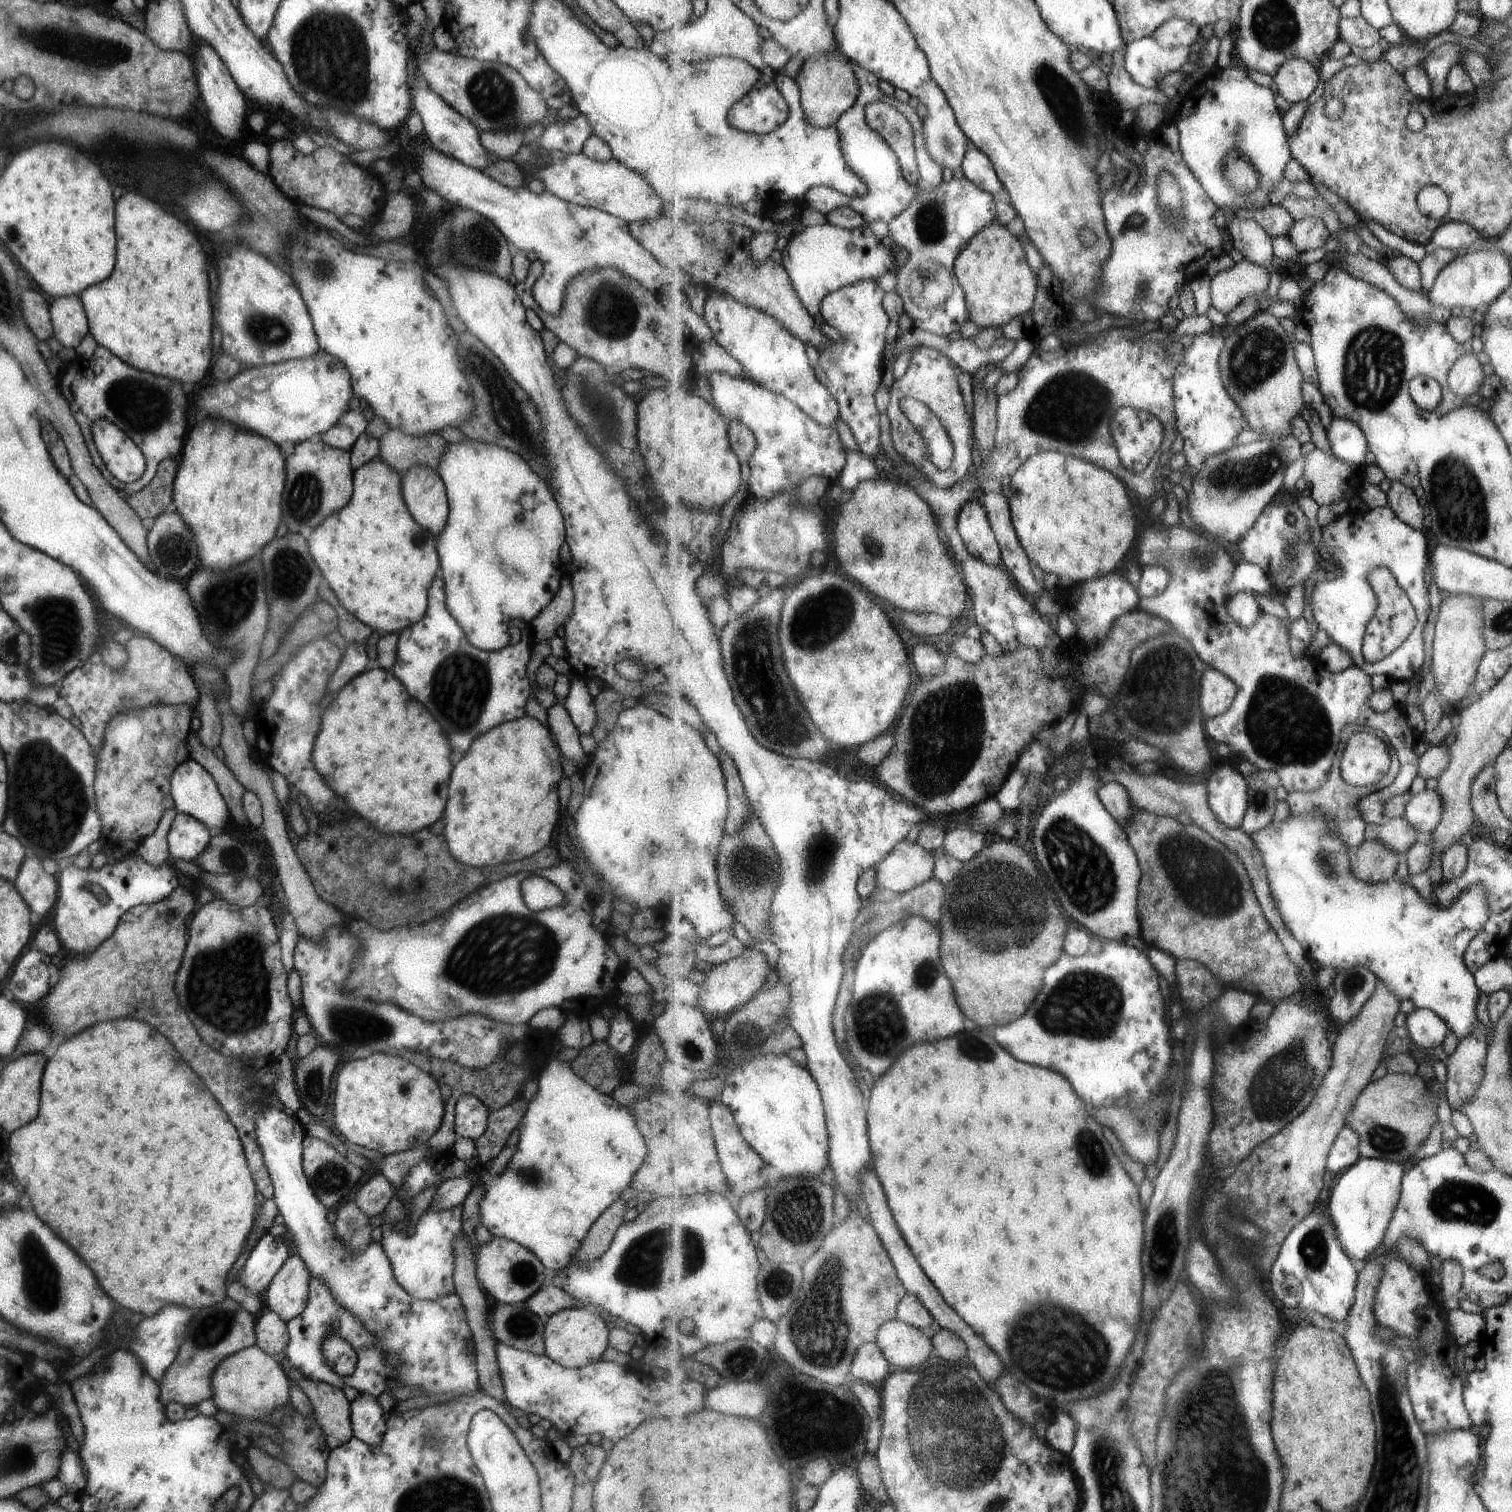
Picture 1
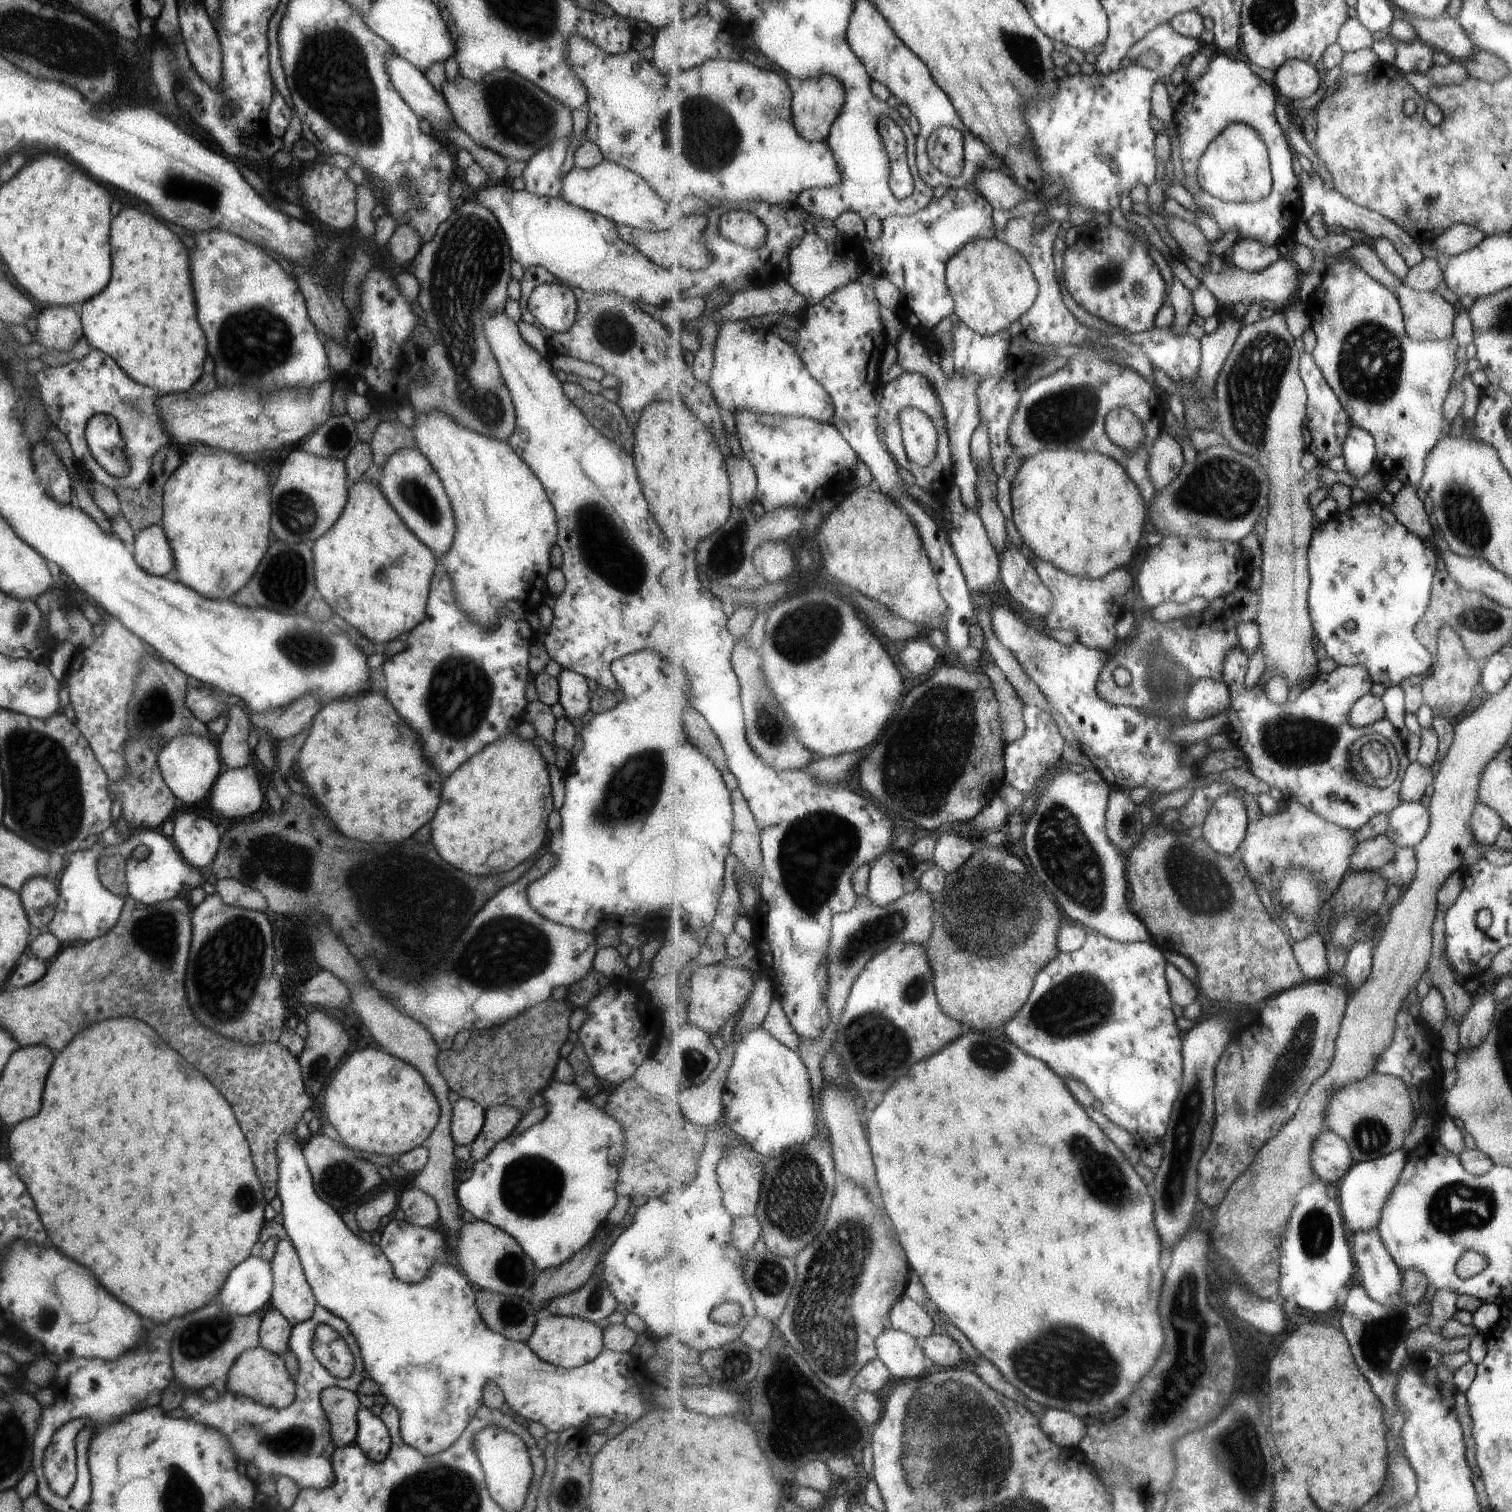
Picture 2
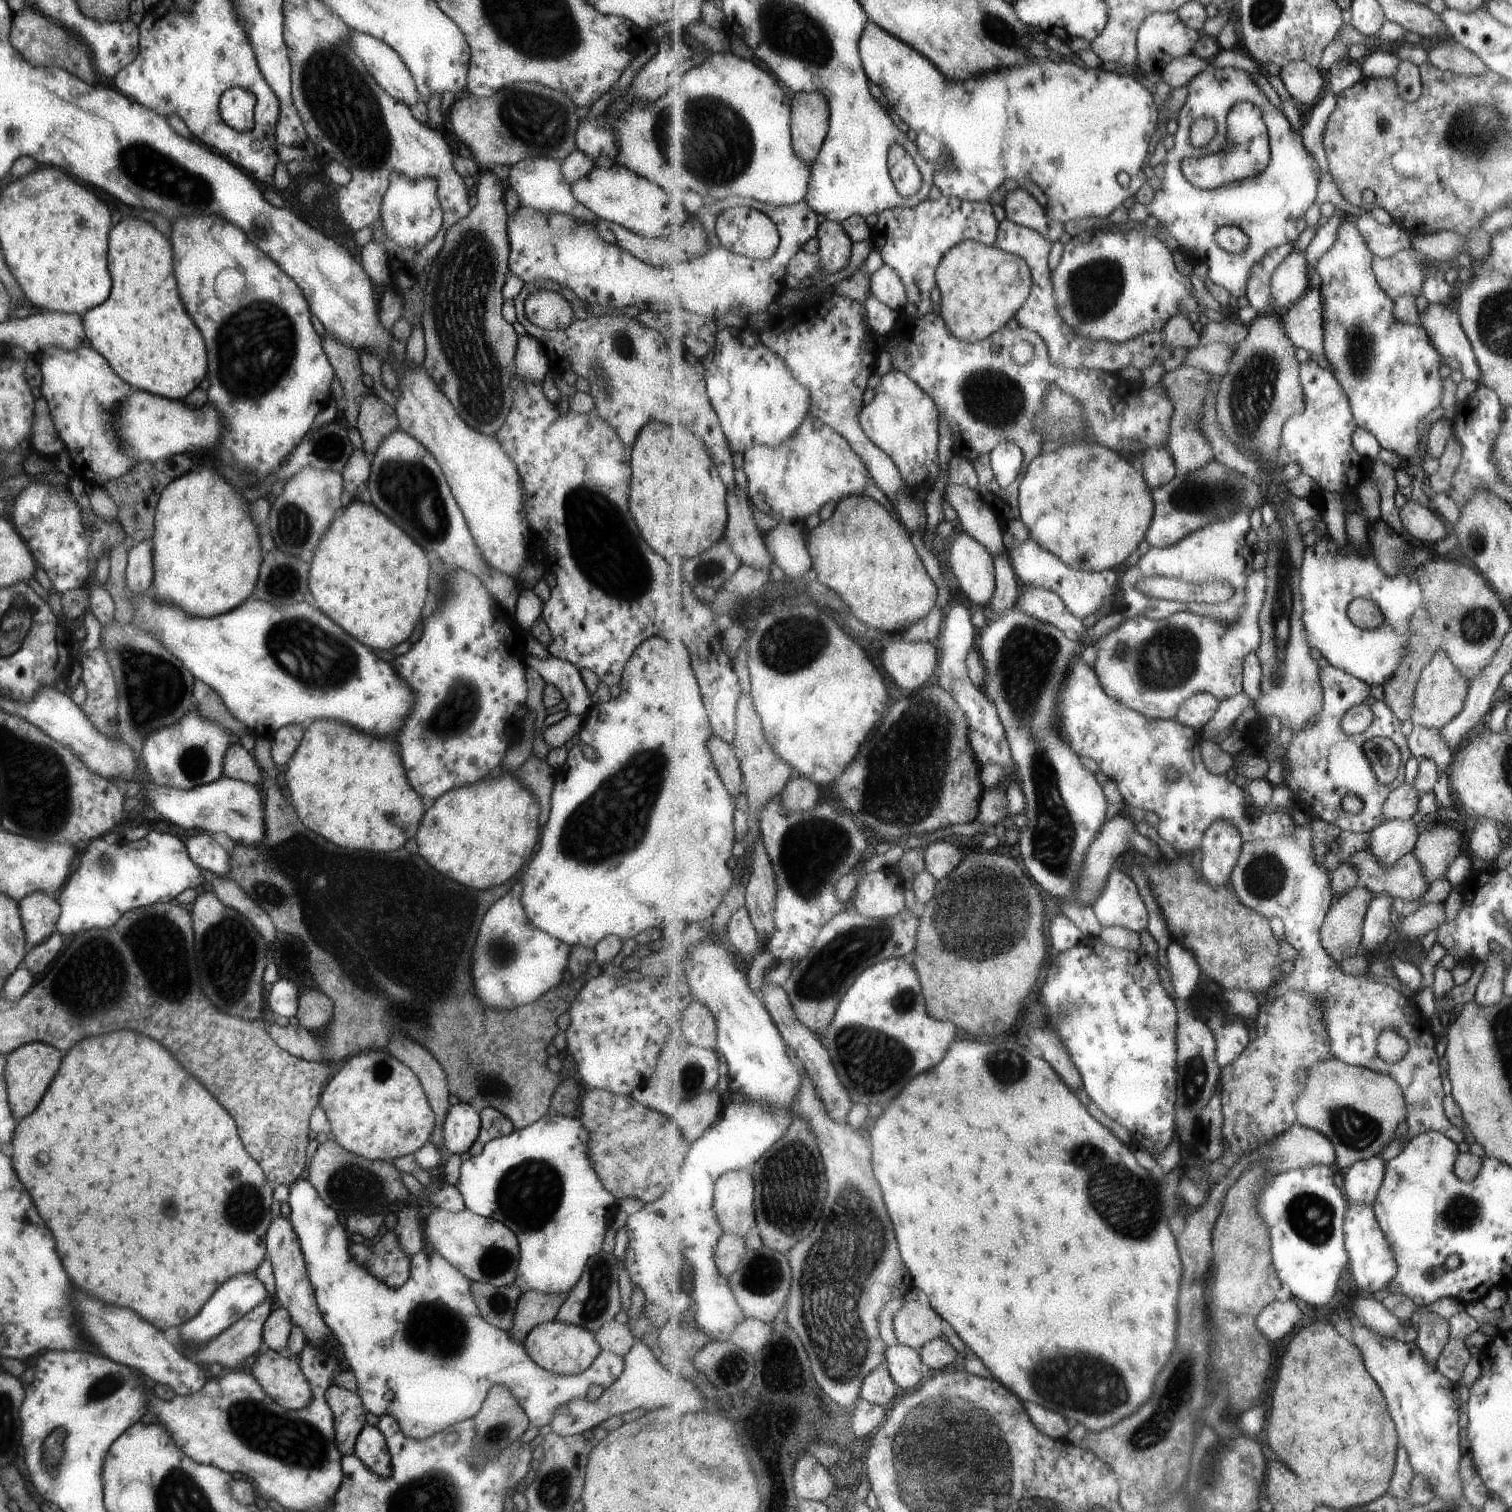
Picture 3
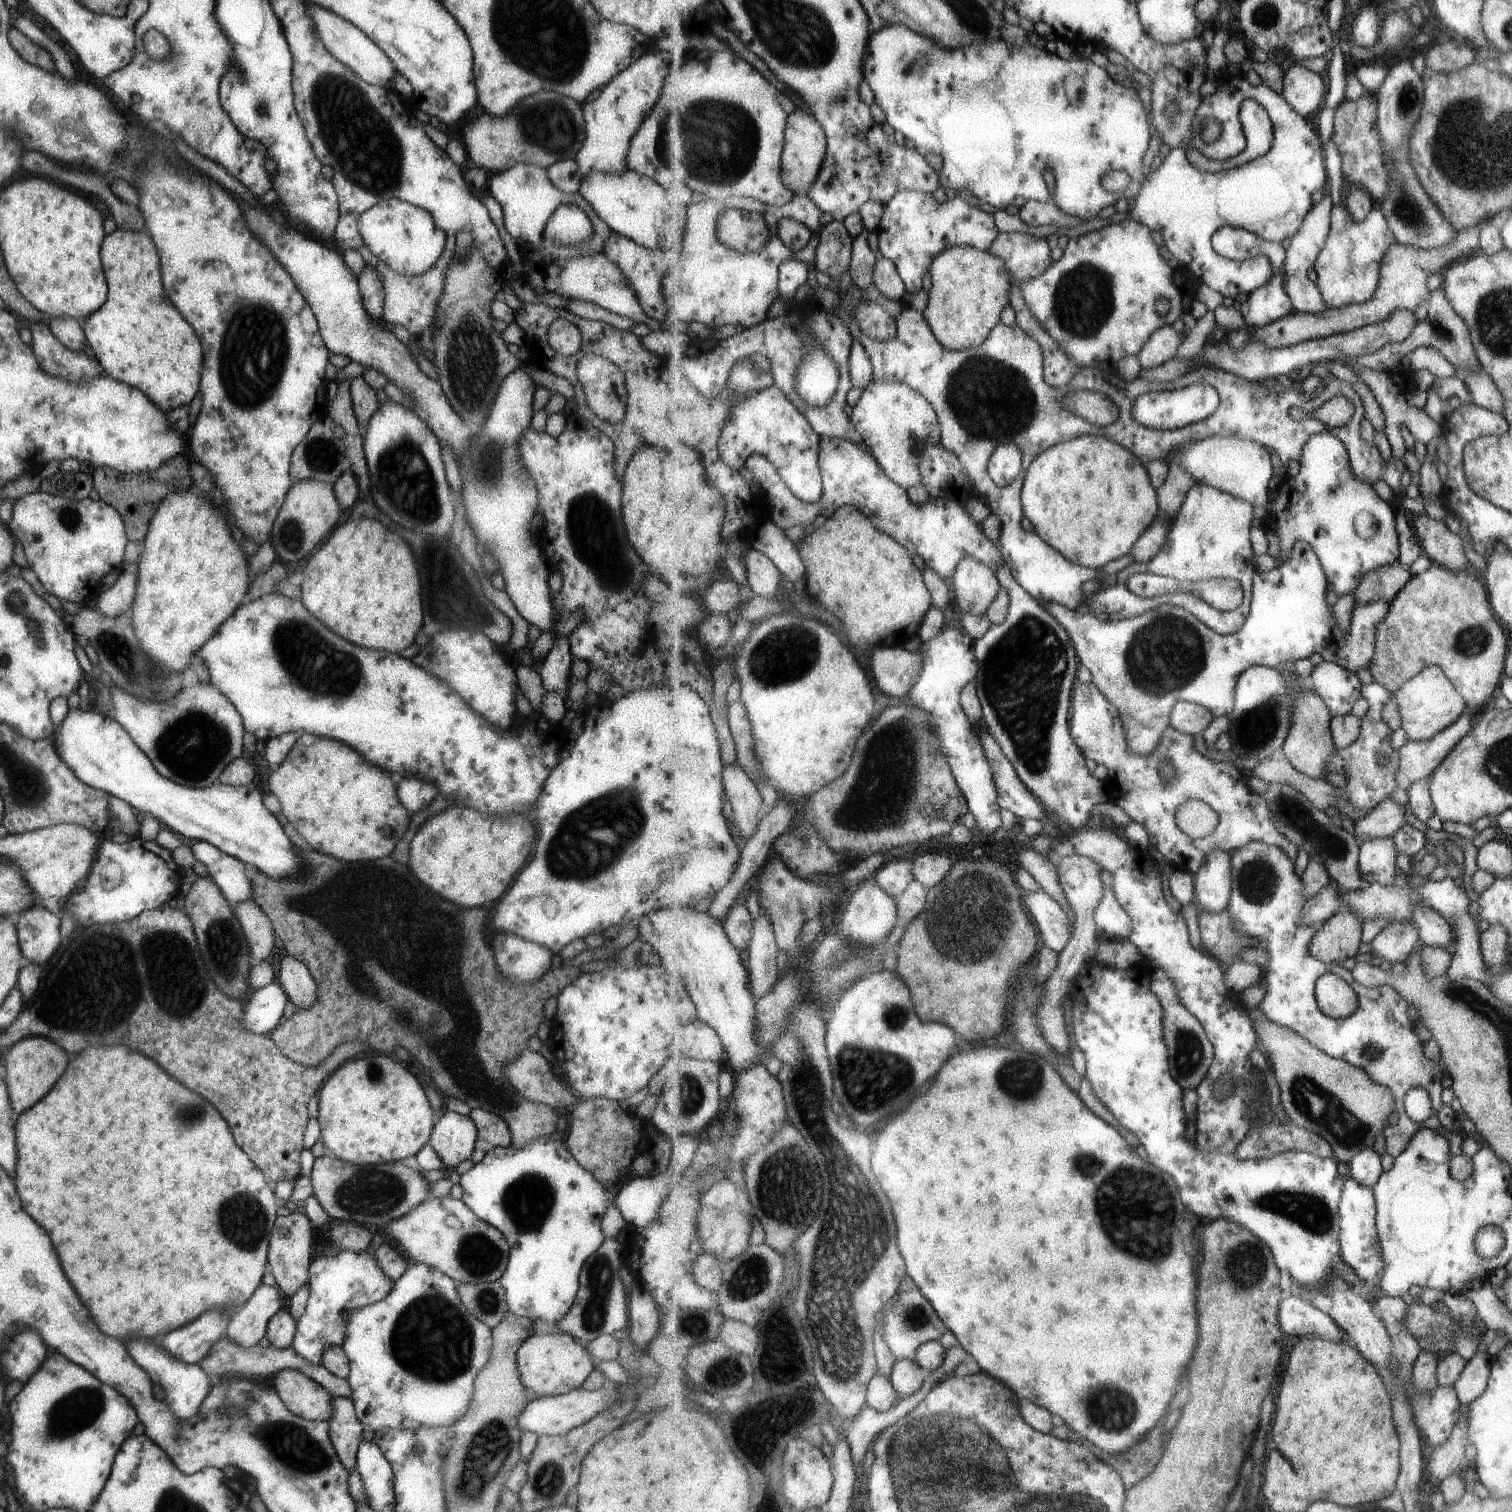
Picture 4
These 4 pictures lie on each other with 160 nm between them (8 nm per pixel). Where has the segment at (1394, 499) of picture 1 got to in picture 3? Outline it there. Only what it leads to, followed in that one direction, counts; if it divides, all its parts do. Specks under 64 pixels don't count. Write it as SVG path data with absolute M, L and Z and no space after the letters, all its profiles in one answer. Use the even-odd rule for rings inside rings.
M1408 500L1400 509L1400 515L1407 534L1419 544L1436 544L1445 540L1450 531L1437 512L1428 505Z

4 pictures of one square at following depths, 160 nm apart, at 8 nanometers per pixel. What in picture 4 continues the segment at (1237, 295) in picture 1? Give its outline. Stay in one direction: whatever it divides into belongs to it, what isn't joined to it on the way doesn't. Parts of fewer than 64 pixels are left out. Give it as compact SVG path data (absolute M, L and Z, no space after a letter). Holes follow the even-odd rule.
M1330 194L1323 196L1312 210L1308 212L1300 231L1293 238L1290 238L1289 244L1287 244L1287 256L1285 256L1283 268L1285 273L1285 290L1287 291L1287 297L1292 300L1295 312L1318 313L1323 309L1327 309L1318 284L1309 280L1307 272L1314 268L1315 261L1327 242L1332 227L1333 207L1332 196Z

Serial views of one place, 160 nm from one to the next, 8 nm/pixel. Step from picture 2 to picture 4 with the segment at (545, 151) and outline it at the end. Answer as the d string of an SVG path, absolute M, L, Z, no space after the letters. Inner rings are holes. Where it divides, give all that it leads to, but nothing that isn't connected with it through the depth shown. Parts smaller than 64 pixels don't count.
M516 164L507 169L488 174L486 184L489 194L502 210L502 221L505 230L511 235L523 255L529 250L539 250L539 252L557 259L587 256L601 252L603 241L610 235L610 228L600 219L600 216L597 216L597 213L585 202L585 199L578 192L569 194L557 190L557 187L553 186L548 179L544 168L532 164ZM561 202L577 202L578 207L588 216L592 224L593 234L589 240L564 245L542 235L547 219Z

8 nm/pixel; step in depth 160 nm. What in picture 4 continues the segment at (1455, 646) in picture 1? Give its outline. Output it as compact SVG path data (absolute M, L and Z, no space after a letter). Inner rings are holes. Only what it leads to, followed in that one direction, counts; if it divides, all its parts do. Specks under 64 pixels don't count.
M1439 665L1425 667L1421 674L1412 678L1403 685L1401 690L1398 690L1396 697L1402 716L1402 728L1408 740L1411 741L1433 739L1435 735L1451 727L1466 707L1460 692L1457 692L1452 680L1449 680L1445 670Z

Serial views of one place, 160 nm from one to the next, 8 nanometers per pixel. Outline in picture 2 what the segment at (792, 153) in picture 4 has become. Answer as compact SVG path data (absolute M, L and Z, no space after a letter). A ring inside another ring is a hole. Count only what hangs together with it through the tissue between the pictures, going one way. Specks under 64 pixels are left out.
M819 75L808 79L789 76L788 82L794 96L792 111L799 134L808 141L826 141L833 123L836 122L846 103L844 84L836 76L831 75Z

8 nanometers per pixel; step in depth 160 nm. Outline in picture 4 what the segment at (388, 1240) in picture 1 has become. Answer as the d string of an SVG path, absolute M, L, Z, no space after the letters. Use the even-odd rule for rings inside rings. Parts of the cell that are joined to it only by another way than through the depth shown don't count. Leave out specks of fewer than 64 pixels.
M352 1250L323 1252L310 1261L308 1266L308 1297L301 1316L295 1321L296 1329L291 1347L306 1363L322 1365L322 1352L325 1347L340 1347L344 1339L344 1318L355 1309L373 1302L380 1301L388 1292L395 1288L396 1282L386 1279L379 1268L375 1257L367 1251L353 1252Z

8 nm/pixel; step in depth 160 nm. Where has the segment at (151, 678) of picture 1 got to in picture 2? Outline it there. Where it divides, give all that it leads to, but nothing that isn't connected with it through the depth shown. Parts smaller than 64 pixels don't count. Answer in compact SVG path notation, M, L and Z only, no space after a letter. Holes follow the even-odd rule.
M105 611L101 612L102 623L104 624L103 633L94 638L94 641L78 649L70 660L68 671L66 672L65 682L68 684L70 705L72 706L75 722L74 725L79 729L81 736L89 743L95 760L102 766L109 781L114 781L124 777L125 765L122 752L124 742L128 736L125 728L125 715L127 703L130 699L134 678L140 671L140 659L146 654L143 642L132 632L129 632L115 617Z

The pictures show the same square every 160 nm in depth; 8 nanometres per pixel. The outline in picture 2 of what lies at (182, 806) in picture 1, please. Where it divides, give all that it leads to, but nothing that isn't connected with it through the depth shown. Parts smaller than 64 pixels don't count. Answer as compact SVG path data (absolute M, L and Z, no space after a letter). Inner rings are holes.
M181 735L167 740L157 753L156 763L166 787L183 804L203 802L219 774L217 749L209 739L197 735Z

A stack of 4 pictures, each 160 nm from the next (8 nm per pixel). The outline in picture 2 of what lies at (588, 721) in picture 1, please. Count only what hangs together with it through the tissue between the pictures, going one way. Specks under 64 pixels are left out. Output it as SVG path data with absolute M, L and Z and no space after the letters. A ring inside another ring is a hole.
M562 669L557 679L558 703L569 721L578 721L589 708L589 690L586 678Z

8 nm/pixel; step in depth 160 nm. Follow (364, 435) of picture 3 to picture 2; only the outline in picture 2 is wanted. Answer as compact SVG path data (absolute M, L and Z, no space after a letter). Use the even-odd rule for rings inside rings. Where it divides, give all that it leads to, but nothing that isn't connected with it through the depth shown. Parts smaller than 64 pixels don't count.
M380 422L368 443L372 452L372 461L375 466L382 468L382 464L392 453L402 448L415 447L410 428L400 422Z

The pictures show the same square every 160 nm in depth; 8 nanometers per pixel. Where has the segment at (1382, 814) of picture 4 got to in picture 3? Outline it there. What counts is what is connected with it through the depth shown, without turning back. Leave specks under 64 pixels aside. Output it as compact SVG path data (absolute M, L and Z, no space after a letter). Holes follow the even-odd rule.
M1403 783L1393 789L1389 798L1385 801L1384 820L1412 819L1419 812L1420 792L1414 783Z

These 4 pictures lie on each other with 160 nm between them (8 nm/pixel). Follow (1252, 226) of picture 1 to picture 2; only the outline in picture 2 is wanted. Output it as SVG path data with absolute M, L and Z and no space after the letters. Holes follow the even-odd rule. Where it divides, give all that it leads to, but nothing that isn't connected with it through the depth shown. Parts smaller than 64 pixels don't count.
M1241 239L1230 251L1233 263L1250 273L1265 270L1281 258L1276 246L1269 246L1253 239Z

